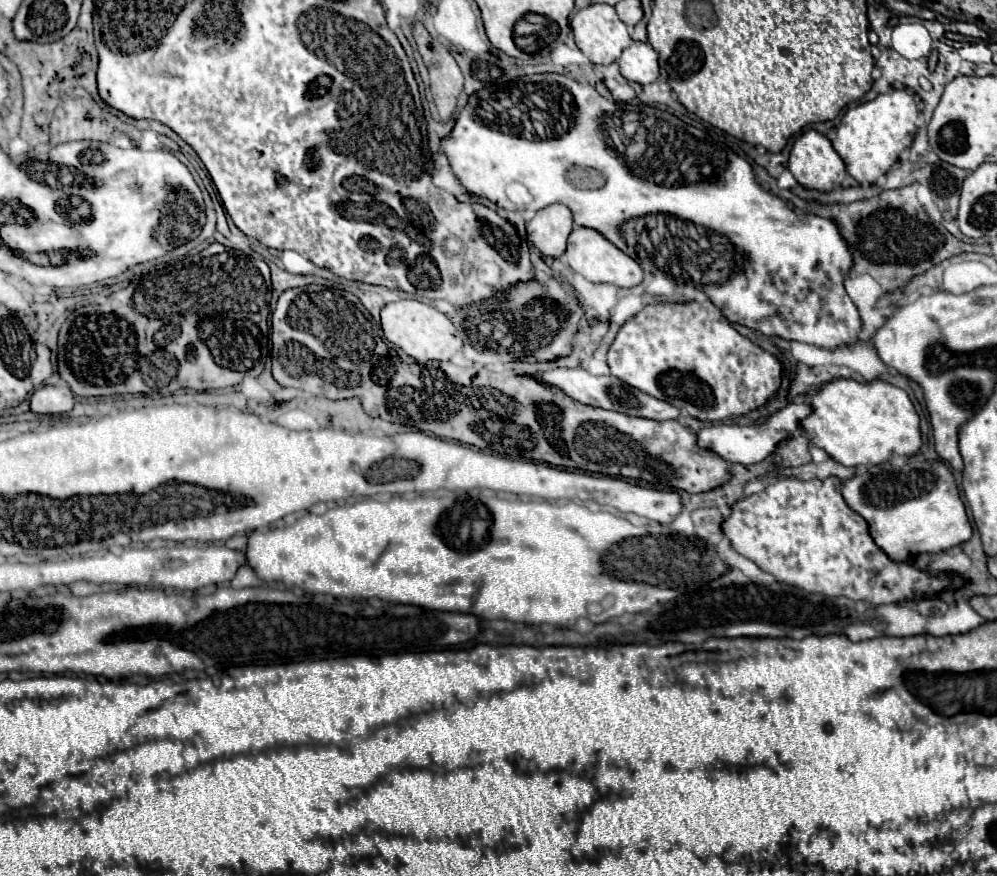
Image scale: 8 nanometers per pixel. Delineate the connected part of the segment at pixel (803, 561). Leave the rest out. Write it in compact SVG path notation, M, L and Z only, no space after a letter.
M833 476L825 480L781 478L769 484L763 492L733 504L733 514L723 522L723 532L739 554L773 574L779 582L825 596L847 596L879 606L917 596L935 596L941 590L965 584L959 576L935 578L929 572L917 570L912 559L891 562L875 546L867 522L845 504L841 482Z

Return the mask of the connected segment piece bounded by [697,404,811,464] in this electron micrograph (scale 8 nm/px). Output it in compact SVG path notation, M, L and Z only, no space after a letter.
M787 404L783 410L775 412L771 418L767 418L765 424L761 426L739 426L739 424L717 424L717 426L705 426L697 432L697 444L705 450L715 452L717 456L721 456L723 460L731 462L731 464L753 464L753 462L761 462L763 458L767 458L777 442L781 442L783 438L787 438L789 432L799 428L799 420L809 416L811 408L807 404Z

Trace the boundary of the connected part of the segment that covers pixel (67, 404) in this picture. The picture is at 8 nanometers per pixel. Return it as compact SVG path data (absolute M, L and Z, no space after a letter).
M41 386L31 396L31 410L39 414L65 414L71 412L73 404L73 392L59 386Z

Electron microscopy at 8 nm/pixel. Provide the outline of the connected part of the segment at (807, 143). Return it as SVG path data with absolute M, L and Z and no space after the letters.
M807 130L795 140L789 156L789 170L801 186L819 192L833 190L841 182L841 174L847 174L829 138L817 130Z

